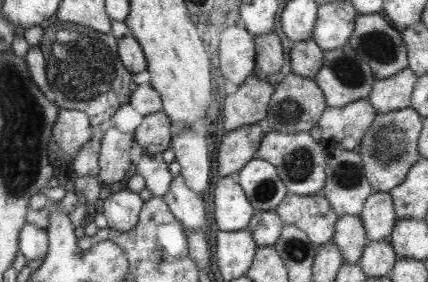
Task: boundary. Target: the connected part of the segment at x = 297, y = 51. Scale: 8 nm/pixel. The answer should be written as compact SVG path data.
M312 38L295 42L289 56L292 72L311 80L316 80L316 76L322 70L325 62L325 52Z

